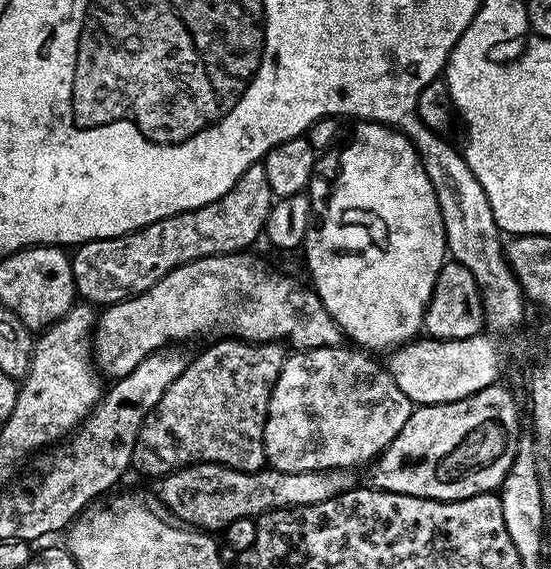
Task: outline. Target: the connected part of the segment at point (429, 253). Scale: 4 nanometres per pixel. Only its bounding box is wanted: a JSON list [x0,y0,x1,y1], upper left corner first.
[301,121,449,352]

